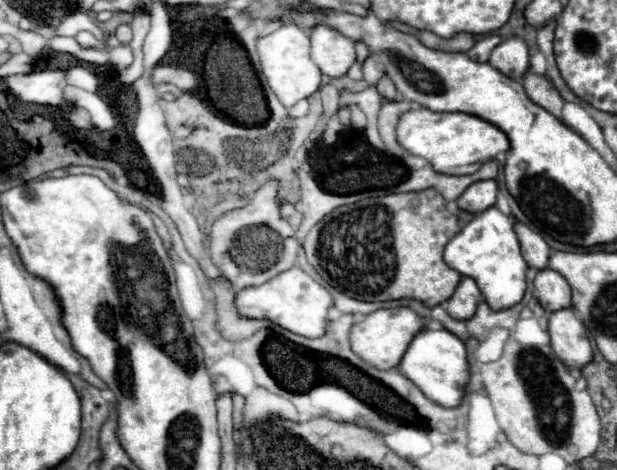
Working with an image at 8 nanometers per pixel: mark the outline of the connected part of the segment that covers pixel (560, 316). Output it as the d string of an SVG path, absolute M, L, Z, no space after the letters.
M573 307L559 309L549 315L549 335L555 355L567 365L581 369L593 359L585 325L579 321Z

